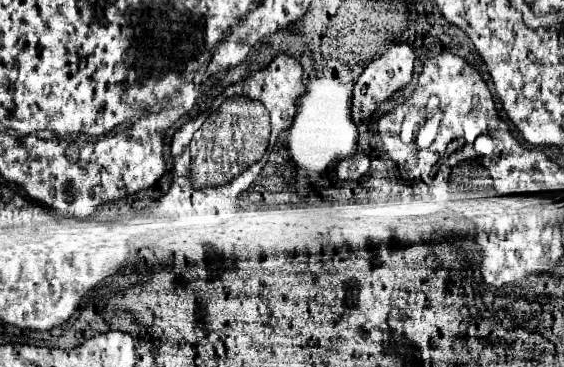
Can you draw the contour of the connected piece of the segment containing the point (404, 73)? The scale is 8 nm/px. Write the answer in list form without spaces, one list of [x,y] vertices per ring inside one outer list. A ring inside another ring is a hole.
[[[395,43],[381,57],[371,61],[371,65],[367,65],[363,69],[363,73],[357,79],[357,83],[361,83],[363,87],[357,87],[357,89],[367,89],[365,101],[375,101],[371,97],[371,93],[377,91],[377,83],[379,83],[377,79],[381,79],[381,101],[385,101],[397,89],[405,87],[411,81],[413,61],[415,61],[415,53],[413,53],[411,45]],[[365,79],[367,79],[367,87],[365,87]]]

